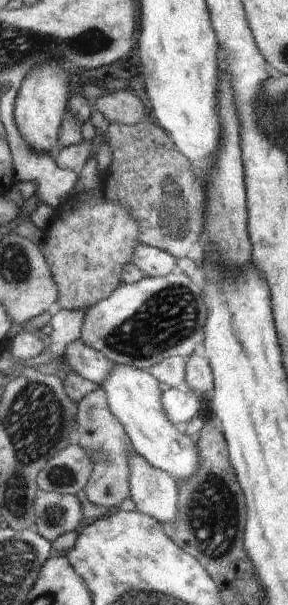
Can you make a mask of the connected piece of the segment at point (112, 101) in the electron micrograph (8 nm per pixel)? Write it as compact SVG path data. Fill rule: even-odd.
M132 91L108 92L100 97L95 105L110 123L137 125L151 117L144 103Z

